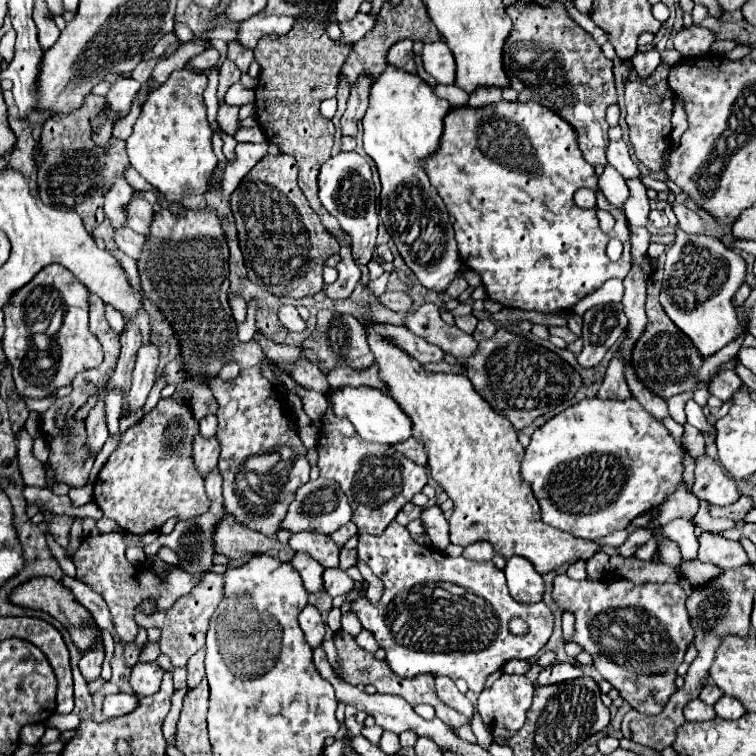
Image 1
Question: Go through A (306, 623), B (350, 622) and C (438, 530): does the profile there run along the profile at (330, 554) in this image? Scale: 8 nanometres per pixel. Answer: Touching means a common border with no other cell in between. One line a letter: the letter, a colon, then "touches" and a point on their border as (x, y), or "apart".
A: apart
B: apart
C: apart

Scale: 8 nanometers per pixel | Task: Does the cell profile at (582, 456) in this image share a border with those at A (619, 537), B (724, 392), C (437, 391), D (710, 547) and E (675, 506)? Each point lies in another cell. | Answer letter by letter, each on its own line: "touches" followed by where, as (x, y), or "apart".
A: touches (609, 533)
B: apart
C: touches (540, 509)
D: apart
E: touches (667, 497)

